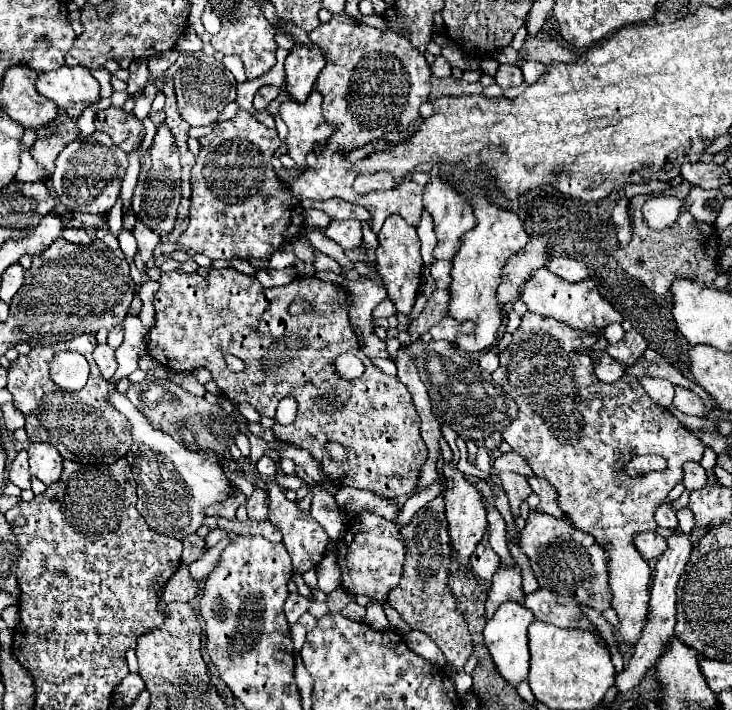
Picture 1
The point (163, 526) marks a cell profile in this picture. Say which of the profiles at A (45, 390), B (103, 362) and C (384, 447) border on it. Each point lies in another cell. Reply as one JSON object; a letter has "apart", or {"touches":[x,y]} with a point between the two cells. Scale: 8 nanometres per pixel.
{"A":{"touches":[120,413]},"B":{"touches":[116,364]},"C":{"touches":[147,339]}}

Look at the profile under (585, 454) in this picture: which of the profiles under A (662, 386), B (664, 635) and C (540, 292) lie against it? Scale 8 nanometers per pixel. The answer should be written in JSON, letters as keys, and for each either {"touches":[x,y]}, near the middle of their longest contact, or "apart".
{"A":{"touches":[649,395]},"B":{"touches":[648,607]},"C":{"touches":[563,323]}}

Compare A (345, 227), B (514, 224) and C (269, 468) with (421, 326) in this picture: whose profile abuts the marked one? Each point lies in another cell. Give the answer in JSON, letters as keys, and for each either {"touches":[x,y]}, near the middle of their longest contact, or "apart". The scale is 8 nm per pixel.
{"A":"apart","B":{"touches":[448,302]},"C":"apart"}

